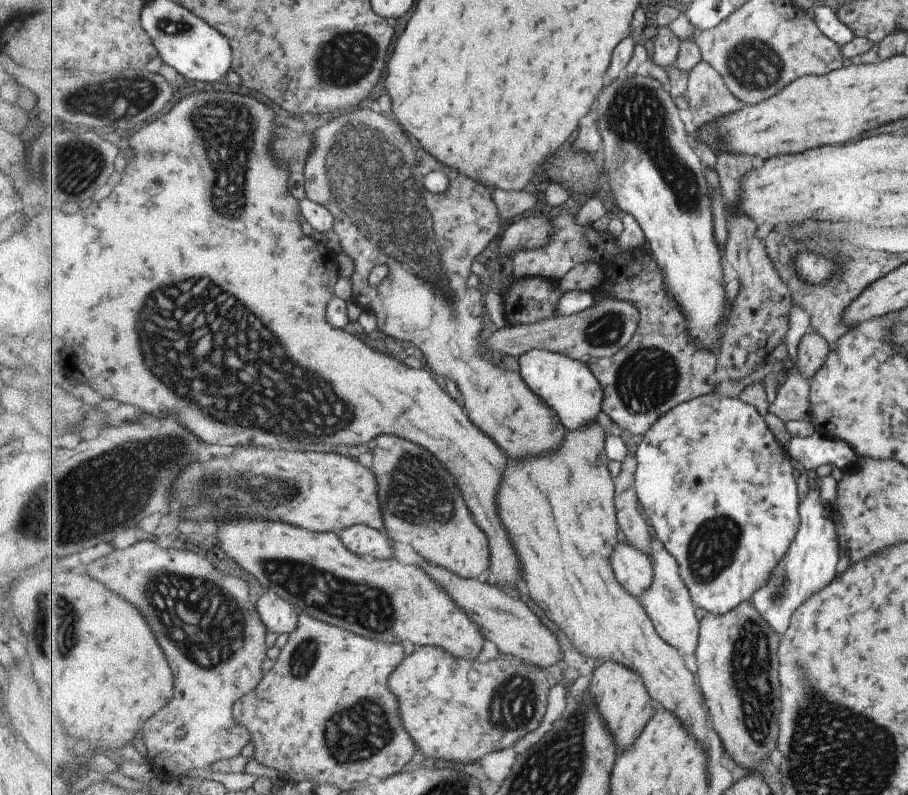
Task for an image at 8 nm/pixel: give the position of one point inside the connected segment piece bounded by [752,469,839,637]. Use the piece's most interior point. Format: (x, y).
(810, 565)

